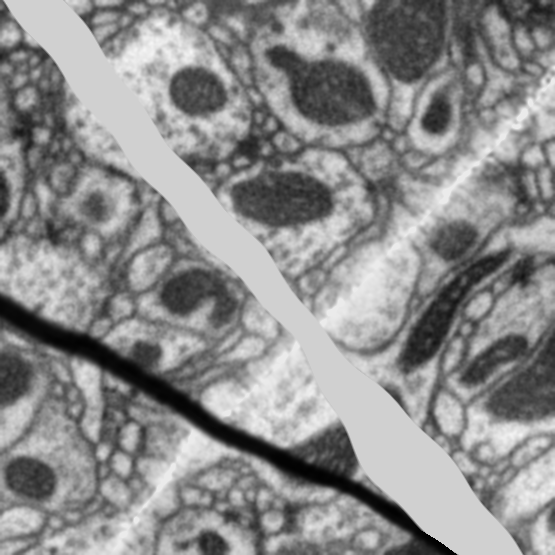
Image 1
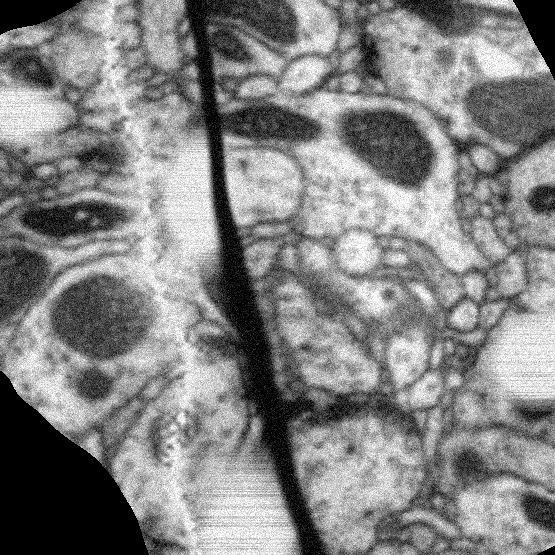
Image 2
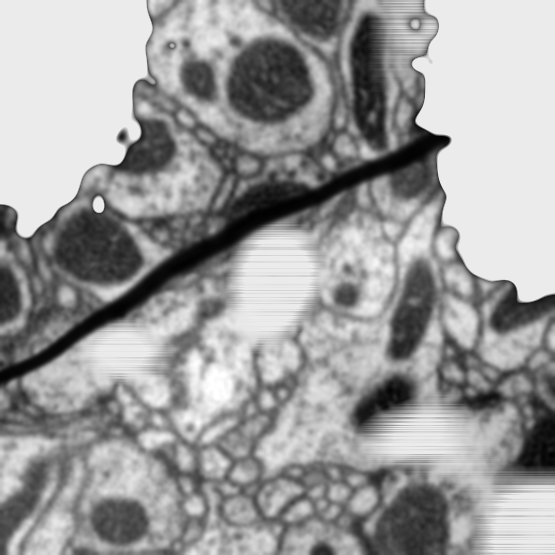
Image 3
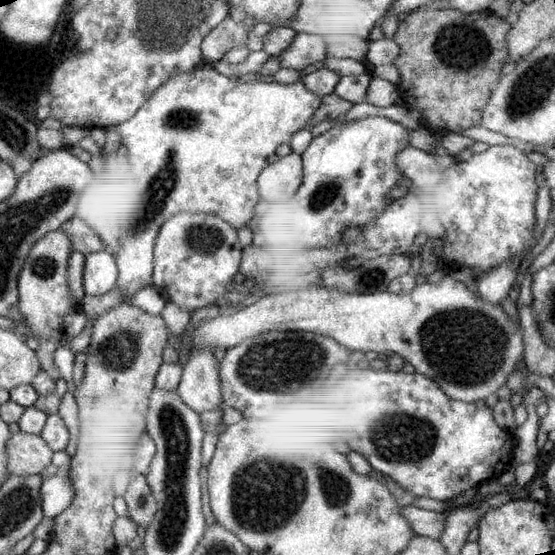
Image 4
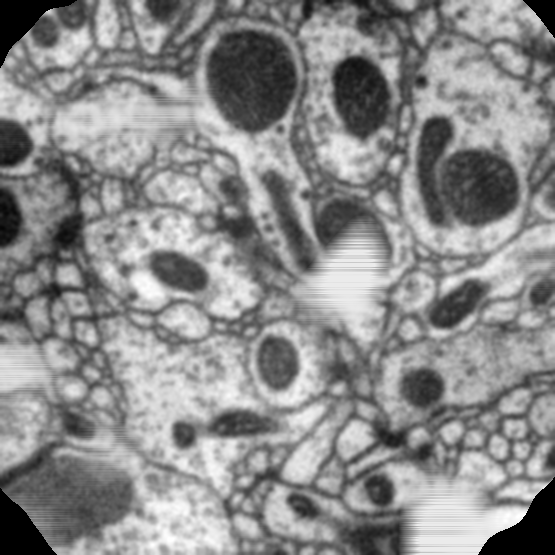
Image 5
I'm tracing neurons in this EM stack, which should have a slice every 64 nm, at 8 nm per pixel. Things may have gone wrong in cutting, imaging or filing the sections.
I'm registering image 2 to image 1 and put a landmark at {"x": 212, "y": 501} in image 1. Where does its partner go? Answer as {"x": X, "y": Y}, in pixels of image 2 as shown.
{"x": 500, "y": 218}

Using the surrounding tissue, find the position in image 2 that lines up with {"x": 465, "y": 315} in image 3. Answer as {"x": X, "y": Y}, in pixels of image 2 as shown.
{"x": 291, "y": 74}

